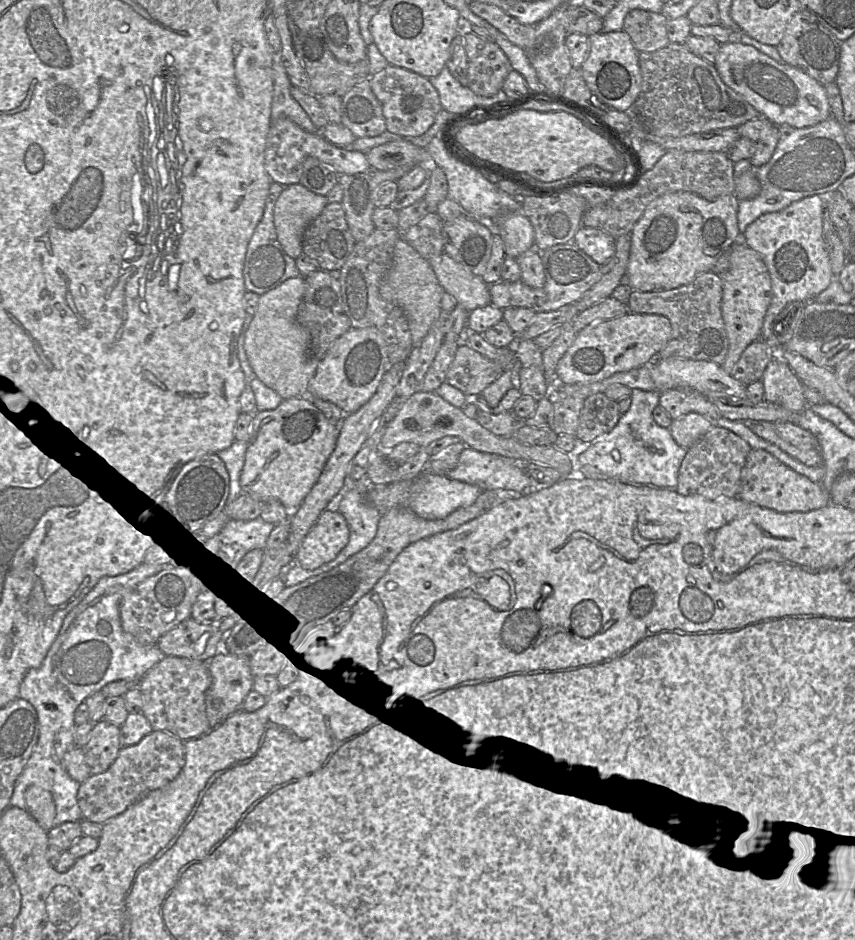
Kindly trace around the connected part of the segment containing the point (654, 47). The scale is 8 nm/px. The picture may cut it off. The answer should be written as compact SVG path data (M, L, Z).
M635 9L626 15L623 31L629 35L639 53L655 52L670 43L667 21L661 13Z

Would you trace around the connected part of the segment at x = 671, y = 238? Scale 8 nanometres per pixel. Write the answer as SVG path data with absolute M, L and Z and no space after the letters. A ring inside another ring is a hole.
M678 191L653 200L630 233L626 275L631 289L639 292L671 290L711 271L721 255L742 237L738 207L735 194L709 201L692 192Z

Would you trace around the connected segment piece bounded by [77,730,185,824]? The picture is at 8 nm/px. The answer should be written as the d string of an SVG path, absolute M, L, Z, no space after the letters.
M153 730L137 744L121 747L111 766L80 784L77 802L83 819L104 824L149 792L174 780L185 764L184 742L165 731Z

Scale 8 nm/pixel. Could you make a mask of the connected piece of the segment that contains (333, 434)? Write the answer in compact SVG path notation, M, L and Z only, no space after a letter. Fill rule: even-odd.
M306 398L285 399L273 410L257 411L240 475L242 493L262 502L277 500L290 511L297 509L319 479L339 433L340 425L331 423Z

